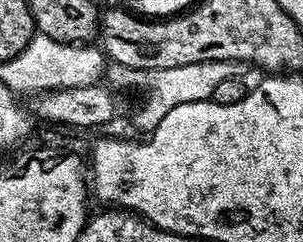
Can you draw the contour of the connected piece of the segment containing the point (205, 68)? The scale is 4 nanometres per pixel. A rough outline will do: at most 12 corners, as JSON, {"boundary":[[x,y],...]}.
{"boundary":[[240,62],[163,70],[111,65],[111,87],[139,90],[134,122],[155,130],[172,108],[211,101]]}

